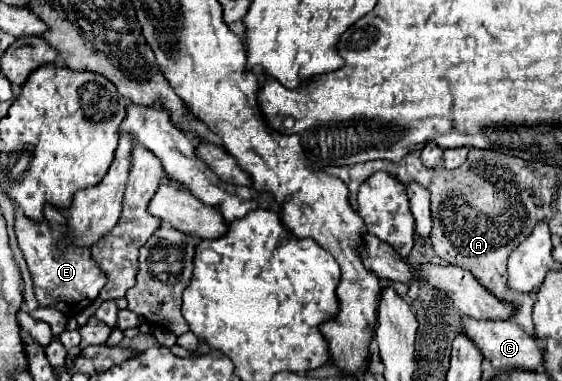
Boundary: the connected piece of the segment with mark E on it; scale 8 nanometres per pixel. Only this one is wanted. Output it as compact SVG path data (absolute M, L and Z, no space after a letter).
M54 206L44 208L42 222L32 222L22 214L20 208L16 208L16 238L28 264L38 304L56 308L66 318L74 318L80 310L84 310L98 298L98 292L106 284L106 276L94 264L90 248L72 248L72 244L68 246L68 240L64 240L64 220L64 214Z

